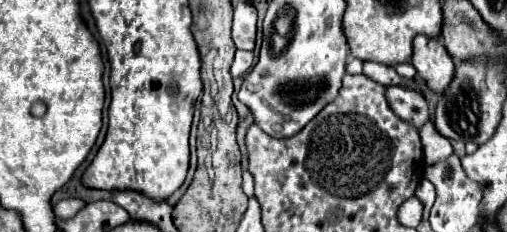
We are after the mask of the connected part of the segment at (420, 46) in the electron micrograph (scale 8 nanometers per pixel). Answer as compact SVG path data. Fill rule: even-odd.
M424 35L416 37L414 41L412 65L426 81L428 89L432 89L434 93L446 93L448 85L454 81L456 75L454 61L452 57L448 57L448 51L444 49L442 41L432 41Z

